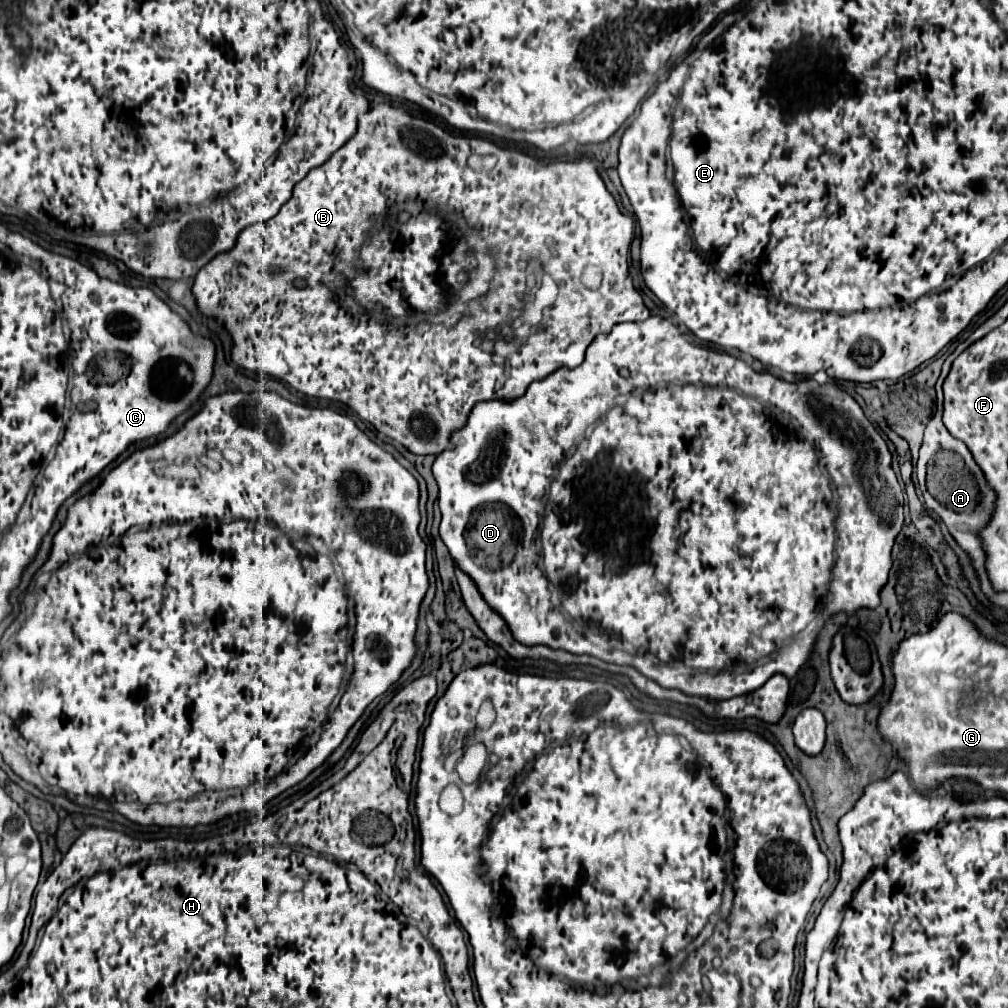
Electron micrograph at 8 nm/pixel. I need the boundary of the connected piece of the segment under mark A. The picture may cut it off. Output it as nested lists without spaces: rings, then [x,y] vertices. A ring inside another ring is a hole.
[[[936,413],[930,419],[930,423],[926,425],[924,443],[920,447],[918,467],[926,467],[926,485],[922,489],[926,507],[930,511],[934,511],[946,523],[946,527],[948,527],[950,535],[954,537],[954,541],[970,557],[972,567],[980,575],[984,575],[984,559],[986,559],[986,555],[984,555],[982,545],[978,541],[978,531],[980,531],[980,527],[986,525],[986,521],[992,515],[994,493],[986,485],[984,475],[982,475],[980,467],[976,467],[968,447],[948,433],[948,429],[942,423],[940,413]]]

